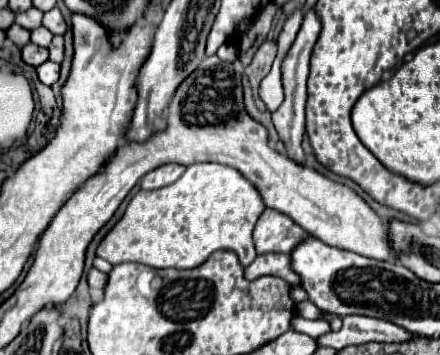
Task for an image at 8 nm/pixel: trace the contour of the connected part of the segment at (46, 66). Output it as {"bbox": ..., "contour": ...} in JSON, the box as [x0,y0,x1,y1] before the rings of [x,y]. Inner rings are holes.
{"bbox":[36,62,60,86],"contour":[[[44,62],[44,64],[40,64],[38,68],[36,68],[36,72],[38,72],[38,80],[42,82],[42,84],[46,84],[46,86],[52,86],[56,80],[58,80],[58,74],[60,74],[60,64],[56,64],[56,62]]]}

